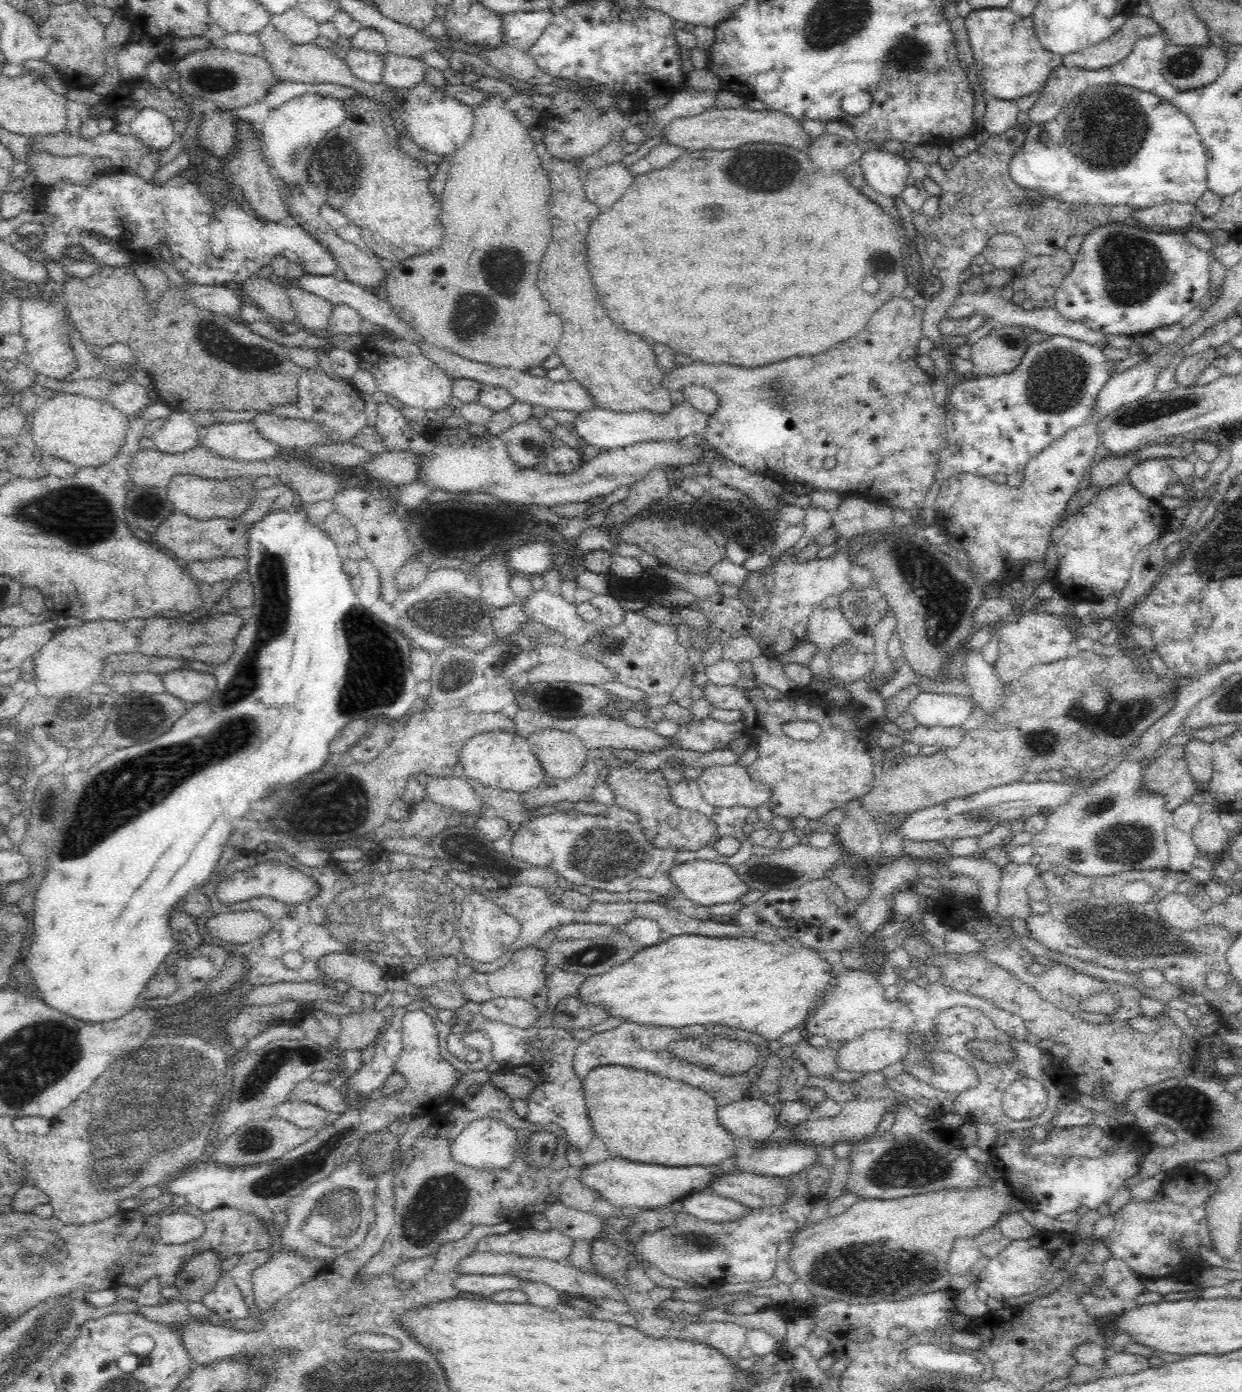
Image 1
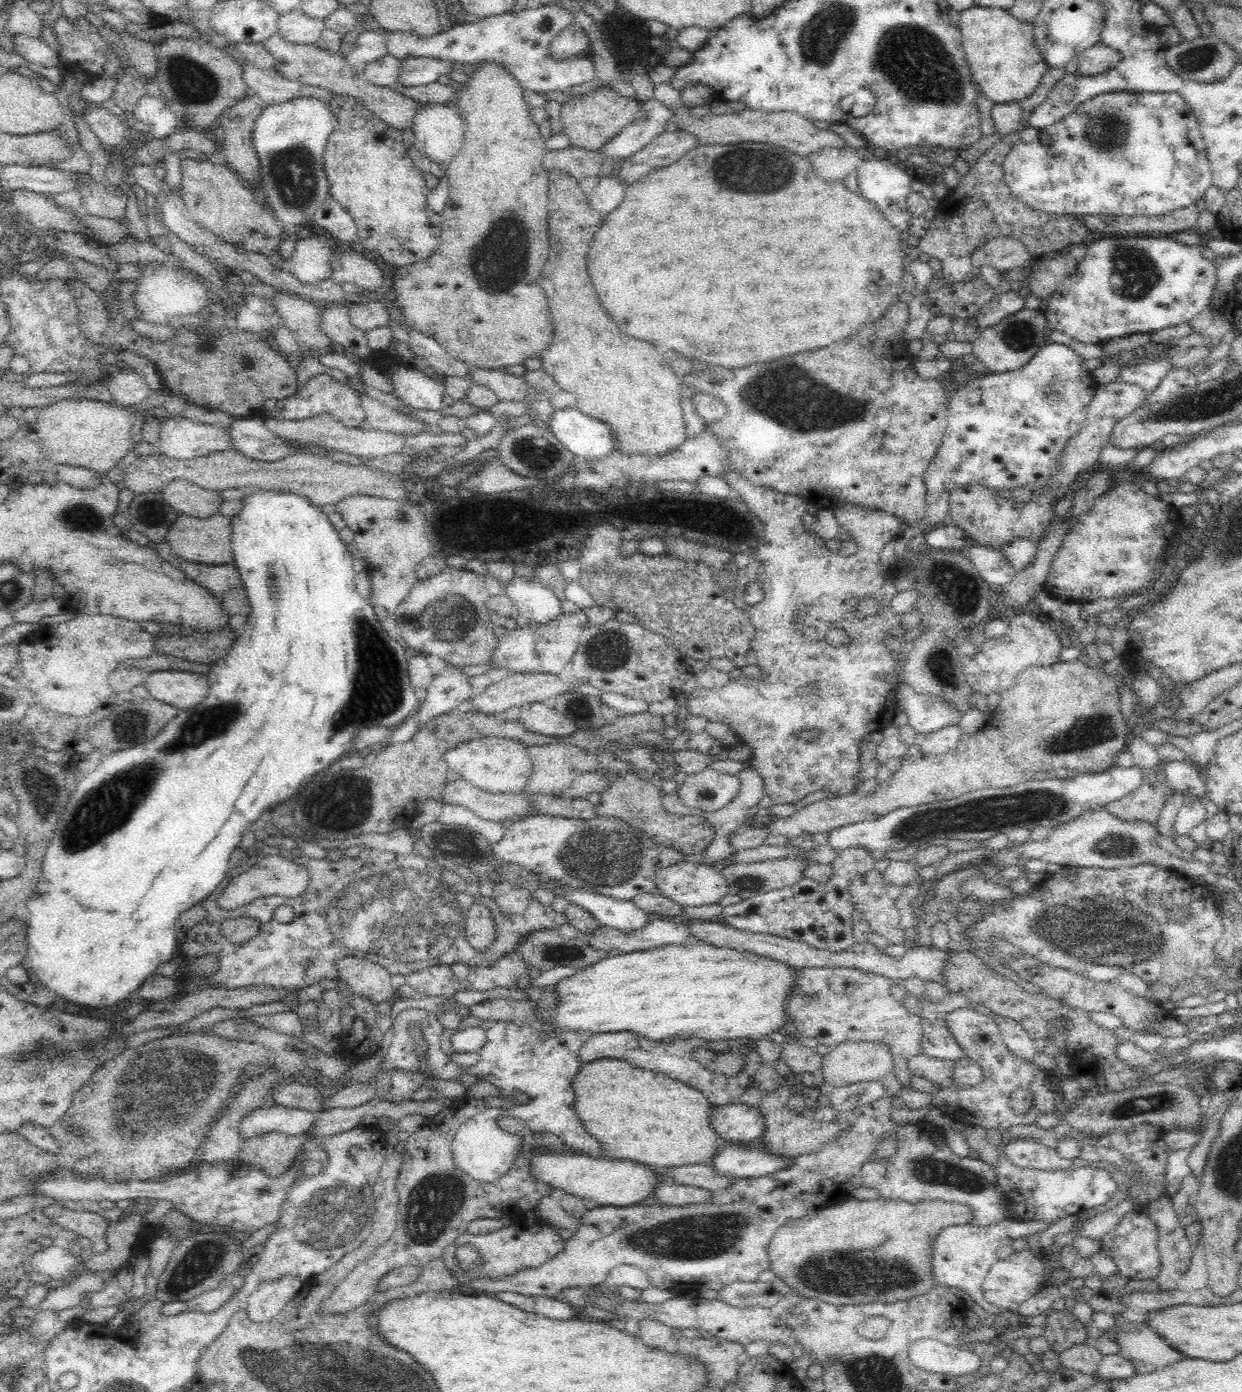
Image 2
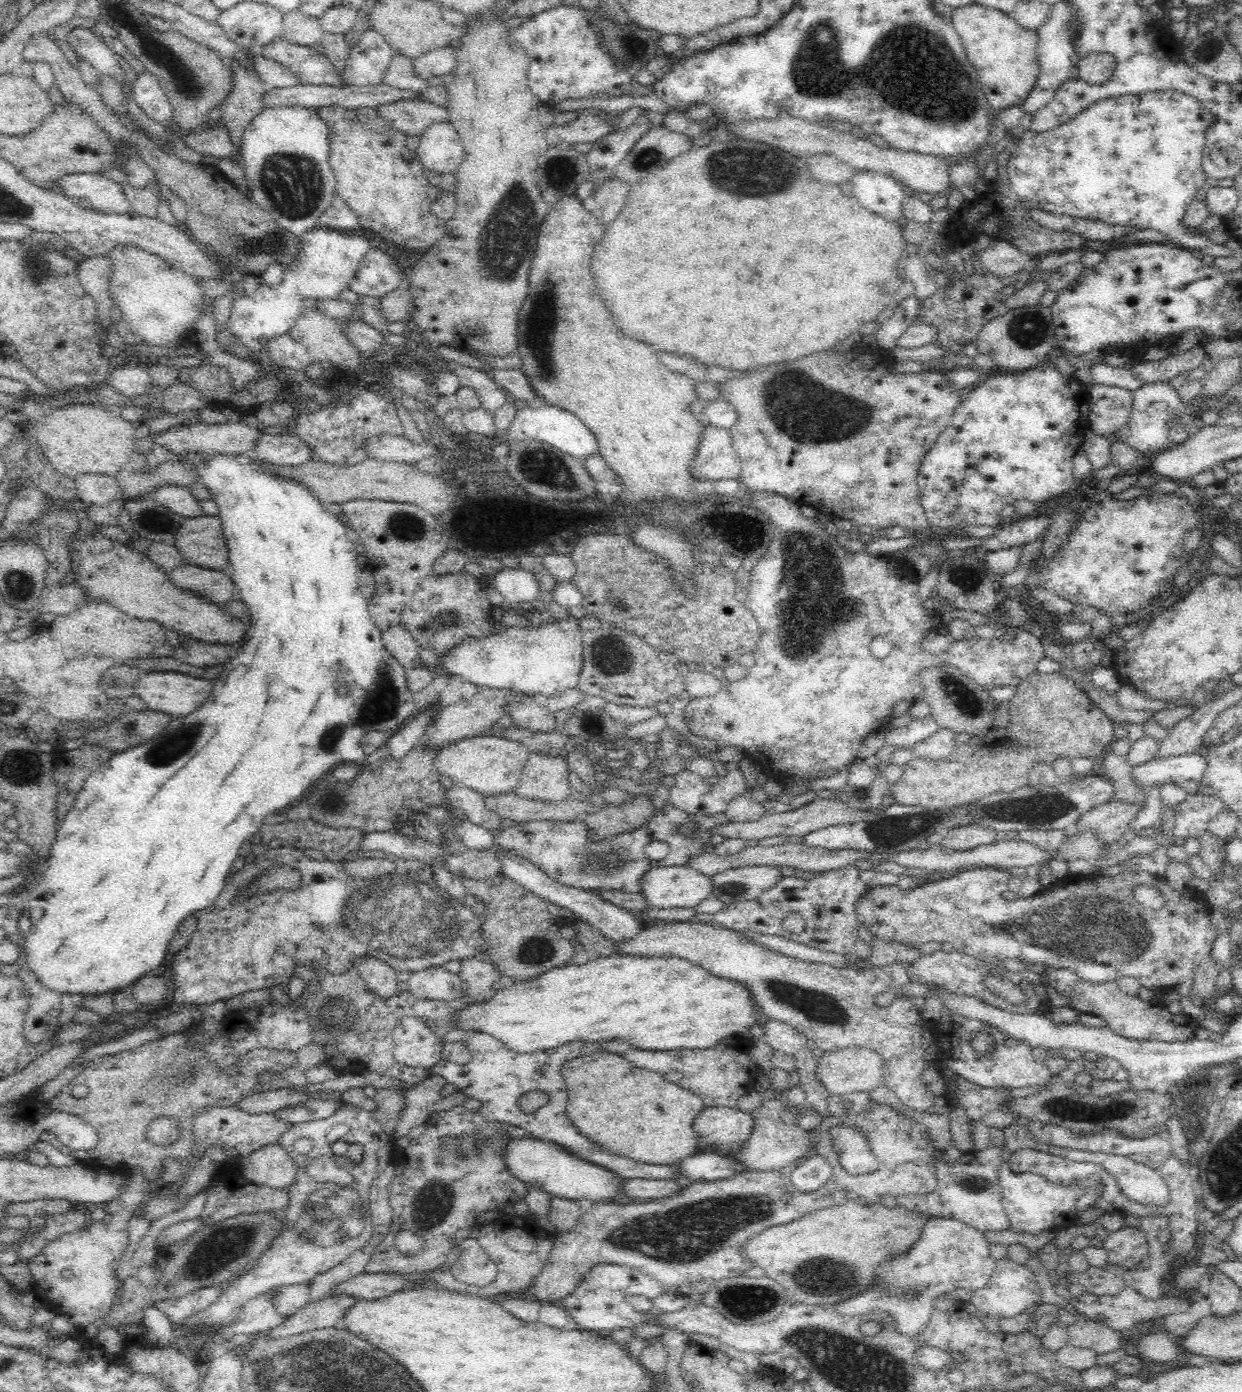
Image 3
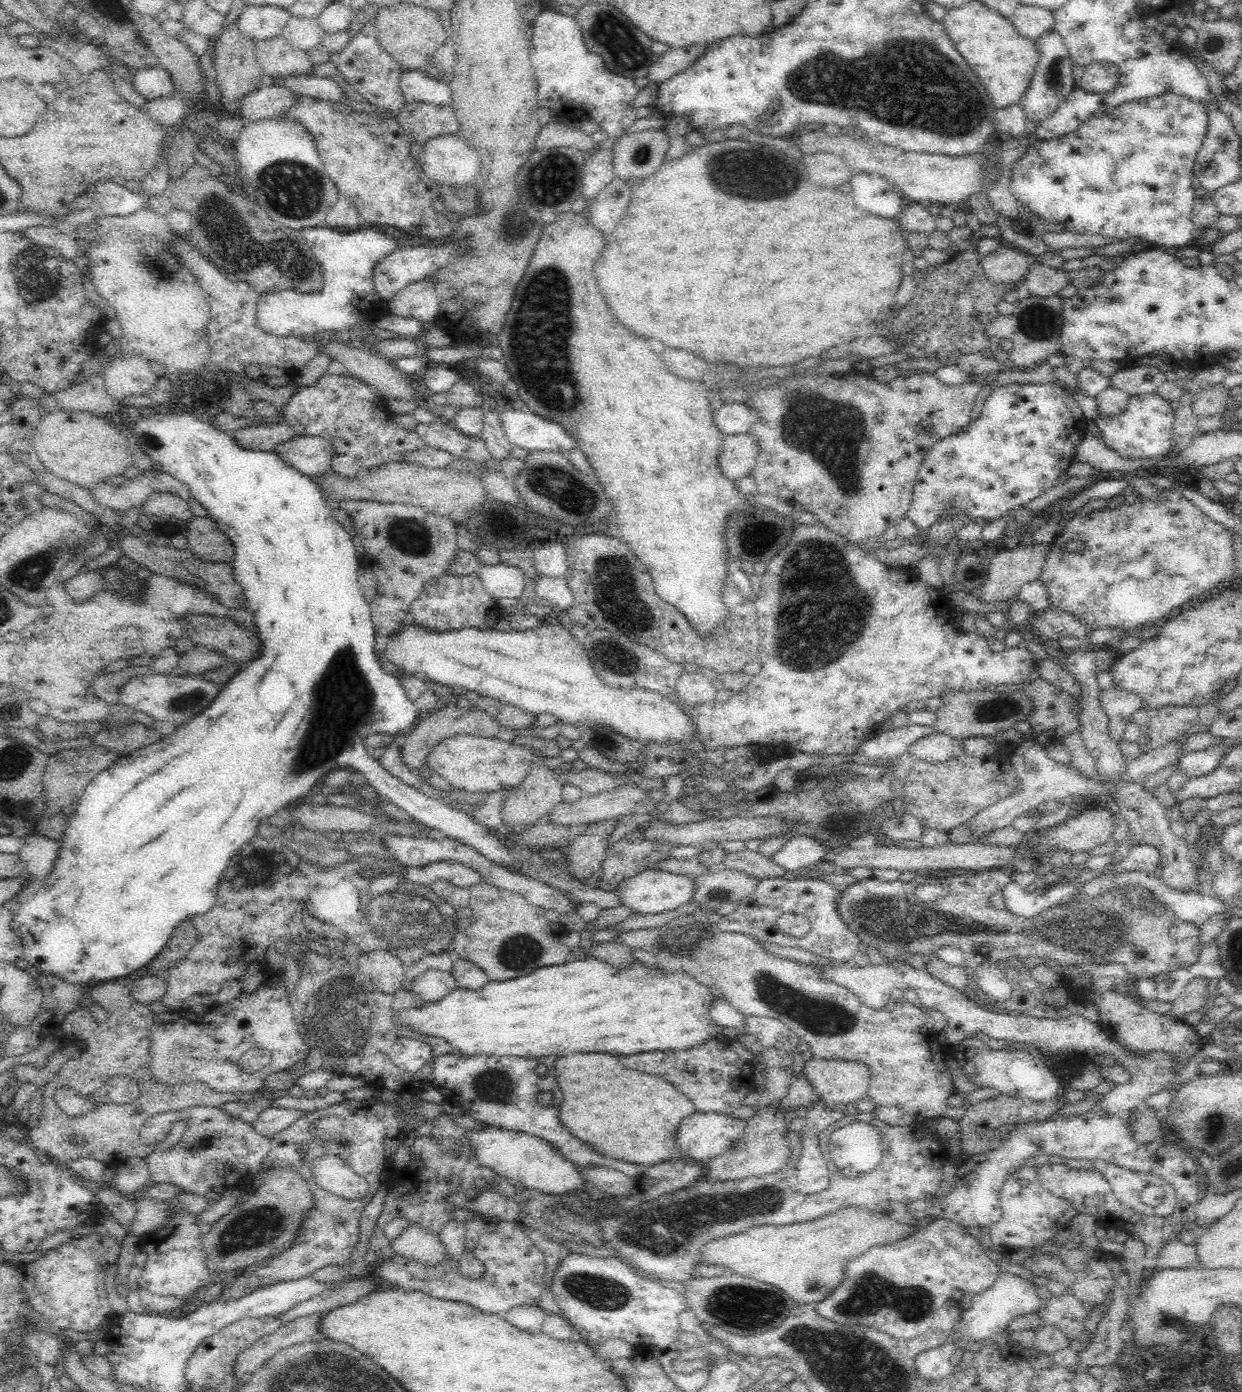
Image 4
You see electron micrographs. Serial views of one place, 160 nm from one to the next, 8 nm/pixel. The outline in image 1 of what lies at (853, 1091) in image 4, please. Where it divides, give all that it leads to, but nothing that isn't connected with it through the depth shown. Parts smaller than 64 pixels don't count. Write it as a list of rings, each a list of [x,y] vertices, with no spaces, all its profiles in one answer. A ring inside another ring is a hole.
[[[888,1029],[868,1031],[836,1046],[836,1068],[864,1075],[878,1072],[902,1060],[906,1050],[908,1041],[902,1033]]]

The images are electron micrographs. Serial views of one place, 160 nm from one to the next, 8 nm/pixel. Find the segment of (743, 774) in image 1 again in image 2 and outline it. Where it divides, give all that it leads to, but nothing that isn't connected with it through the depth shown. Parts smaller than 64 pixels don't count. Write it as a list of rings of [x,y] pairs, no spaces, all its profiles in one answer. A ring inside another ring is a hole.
[[[708,766],[700,772],[679,777],[678,800],[701,812],[716,812],[734,800],[741,788],[737,774],[722,773]]]

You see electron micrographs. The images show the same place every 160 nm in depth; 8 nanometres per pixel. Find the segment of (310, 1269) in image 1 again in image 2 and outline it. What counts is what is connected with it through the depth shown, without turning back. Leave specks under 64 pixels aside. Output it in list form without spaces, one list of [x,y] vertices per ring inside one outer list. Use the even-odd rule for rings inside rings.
[[[284,1275],[280,1280],[259,1284],[247,1300],[246,1313],[253,1324],[272,1321],[292,1298],[295,1298],[305,1281]]]

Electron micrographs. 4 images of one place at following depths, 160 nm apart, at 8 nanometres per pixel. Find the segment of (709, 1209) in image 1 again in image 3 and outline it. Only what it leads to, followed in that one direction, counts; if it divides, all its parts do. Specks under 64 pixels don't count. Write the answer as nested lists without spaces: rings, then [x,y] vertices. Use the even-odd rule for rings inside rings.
[[[623,1179],[620,1190],[635,1200],[637,1198],[652,1200],[672,1196],[690,1183],[688,1179],[679,1181],[674,1181],[674,1179]]]

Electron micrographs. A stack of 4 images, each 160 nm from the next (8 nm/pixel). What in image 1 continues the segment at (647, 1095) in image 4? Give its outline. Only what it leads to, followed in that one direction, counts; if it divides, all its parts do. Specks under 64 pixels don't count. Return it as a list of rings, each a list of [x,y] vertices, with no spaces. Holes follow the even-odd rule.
[[[606,1064],[592,1068],[582,1078],[582,1090],[590,1126],[595,1136],[604,1141],[612,1157],[644,1164],[683,1167],[715,1165],[734,1155],[733,1136],[720,1125],[716,1116],[718,1104],[707,1092],[691,1084],[670,1080],[668,1077],[662,1078],[646,1070]]]

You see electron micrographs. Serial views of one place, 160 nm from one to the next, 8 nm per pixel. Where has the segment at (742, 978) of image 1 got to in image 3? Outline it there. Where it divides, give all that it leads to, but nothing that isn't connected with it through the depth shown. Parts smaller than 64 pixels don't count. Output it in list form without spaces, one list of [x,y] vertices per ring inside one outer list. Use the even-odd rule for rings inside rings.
[[[637,955],[592,956],[586,964],[552,968],[536,977],[512,982],[492,991],[479,1001],[462,999],[450,1016],[452,1028],[482,1031],[500,1040],[508,1050],[522,1054],[547,1051],[564,1046],[572,1040],[610,1042],[626,1040],[640,1050],[703,1049],[734,1035],[748,1034],[748,1028],[760,1025],[764,1016],[758,1014],[750,991],[740,983],[710,975],[704,968],[680,958]]]

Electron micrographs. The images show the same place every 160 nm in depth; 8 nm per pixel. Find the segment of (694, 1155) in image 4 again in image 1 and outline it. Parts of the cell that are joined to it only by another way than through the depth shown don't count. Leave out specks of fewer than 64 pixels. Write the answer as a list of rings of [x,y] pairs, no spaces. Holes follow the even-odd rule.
[[[746,1097],[744,1100],[719,1107],[716,1116],[720,1125],[732,1136],[739,1136],[750,1139],[754,1143],[761,1143],[768,1140],[768,1136],[776,1130],[779,1125],[779,1111],[774,1104],[768,1104],[761,1099]]]

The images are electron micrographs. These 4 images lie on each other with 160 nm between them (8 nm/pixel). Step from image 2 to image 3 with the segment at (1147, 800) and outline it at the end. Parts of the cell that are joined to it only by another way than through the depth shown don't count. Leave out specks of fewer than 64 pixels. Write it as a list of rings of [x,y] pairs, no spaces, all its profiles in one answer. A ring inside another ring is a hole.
[[[1108,801],[1092,808],[1076,820],[1076,834],[1093,832],[1103,844],[1119,841],[1123,834],[1129,831],[1128,825],[1140,810],[1140,805],[1134,803]]]

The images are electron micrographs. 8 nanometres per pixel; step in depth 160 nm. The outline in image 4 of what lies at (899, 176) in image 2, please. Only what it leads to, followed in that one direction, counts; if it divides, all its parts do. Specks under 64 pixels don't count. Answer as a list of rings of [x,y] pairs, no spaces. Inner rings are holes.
[[[855,172],[850,186],[856,206],[868,214],[896,219],[906,203],[896,186],[875,172]]]

